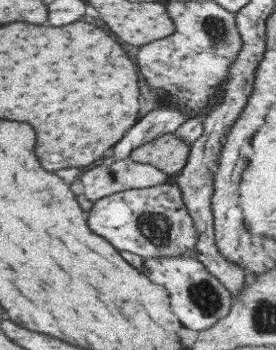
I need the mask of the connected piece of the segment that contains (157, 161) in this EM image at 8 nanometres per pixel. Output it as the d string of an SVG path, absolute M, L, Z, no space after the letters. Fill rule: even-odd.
M173 132L138 146L128 157L135 162L151 164L161 173L174 177L185 166L189 149Z

